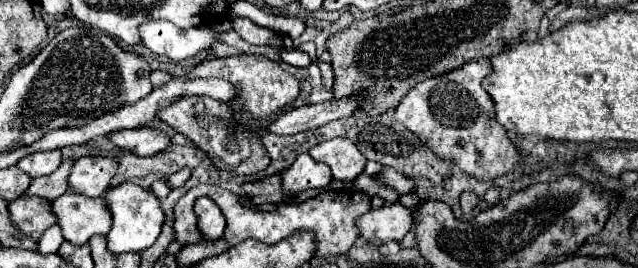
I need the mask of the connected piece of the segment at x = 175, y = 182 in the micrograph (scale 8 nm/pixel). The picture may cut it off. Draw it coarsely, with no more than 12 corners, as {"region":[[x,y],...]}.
{"region":[[189,168],[179,172],[167,178],[173,188],[183,186],[191,178]]}

